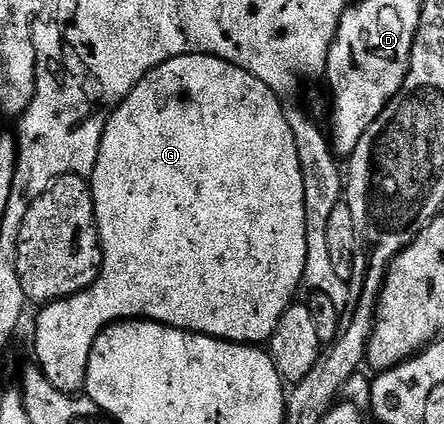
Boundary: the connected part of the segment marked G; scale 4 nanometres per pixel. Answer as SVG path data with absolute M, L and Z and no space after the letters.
M189 53L188 55L180 55L176 59L168 59L168 63L164 63L160 67L156 67L151 71L142 82L131 91L125 99L116 106L113 115L108 119L108 123L104 127L104 135L100 139L100 155L96 155L96 167L90 172L89 183L92 191L92 199L94 200L94 210L96 211L96 223L98 224L98 234L100 235L100 243L102 244L102 270L100 275L88 288L80 291L76 295L66 297L63 301L51 301L43 304L42 309L38 313L38 322L34 325L34 353L38 356L36 361L37 368L48 379L48 383L52 383L52 387L56 387L62 393L77 394L79 390L85 386L86 372L88 371L88 359L92 347L96 343L96 339L103 333L106 328L116 321L133 321L141 319L144 321L159 321L161 325L167 325L173 329L184 329L187 333L202 333L205 337L219 337L221 341L235 341L238 345L261 346L263 343L269 342L270 336L276 331L276 327L280 323L280 319L284 315L284 311L288 311L290 305L295 304L298 288L303 288L304 267L308 259L308 223L305 221L305 193L304 193L304 171L300 171L300 155L296 155L296 139L292 135L292 127L286 118L286 109L281 105L279 94L271 91L264 83L260 83L260 79L256 79L256 75L252 75L248 71L244 71L240 67L236 67L232 63L228 63L219 57L209 57L207 53Z

